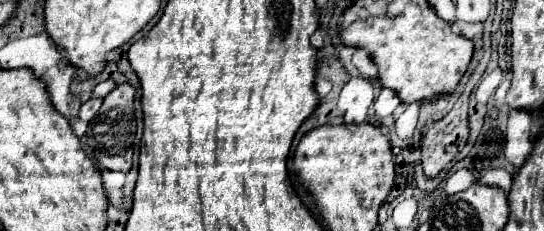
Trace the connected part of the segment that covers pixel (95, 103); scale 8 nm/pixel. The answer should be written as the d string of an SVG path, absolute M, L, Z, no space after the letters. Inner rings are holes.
M91 98L91 100L83 102L81 108L79 108L79 118L85 120L85 122L89 122L97 114L99 106L101 106L101 98Z

